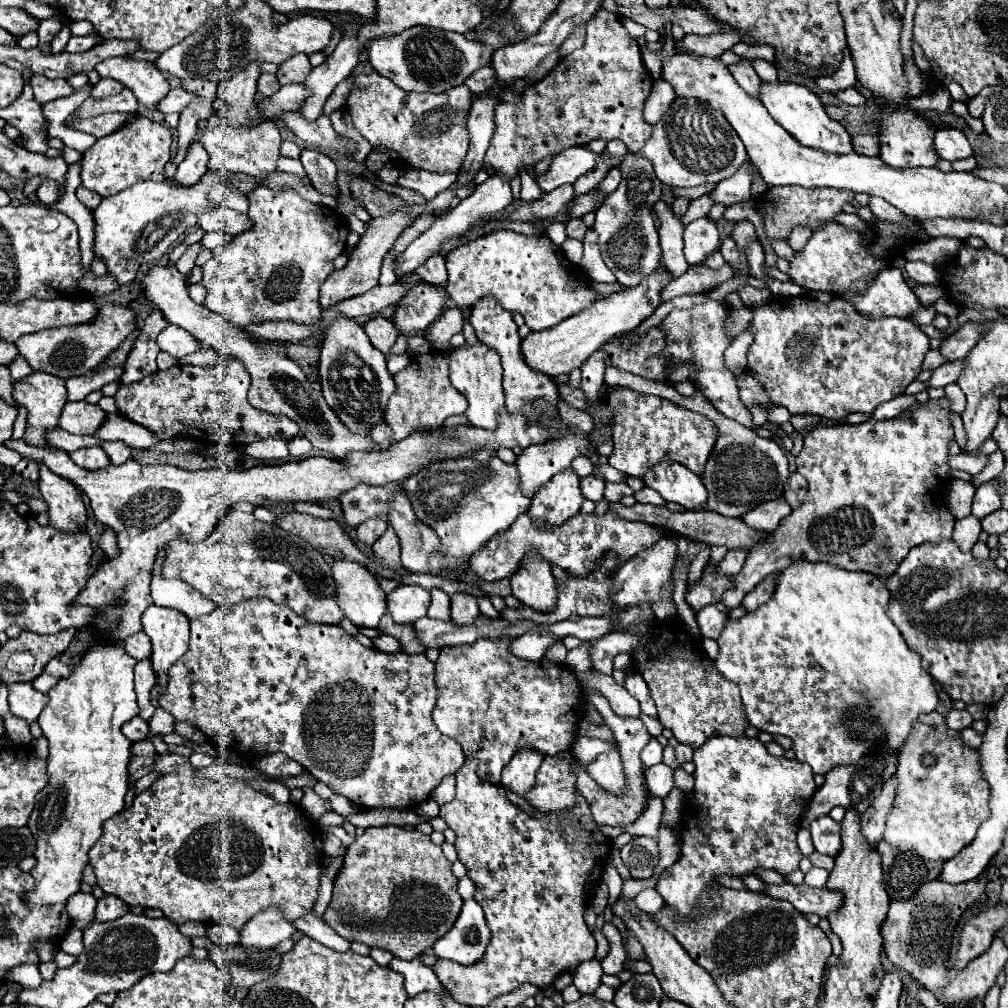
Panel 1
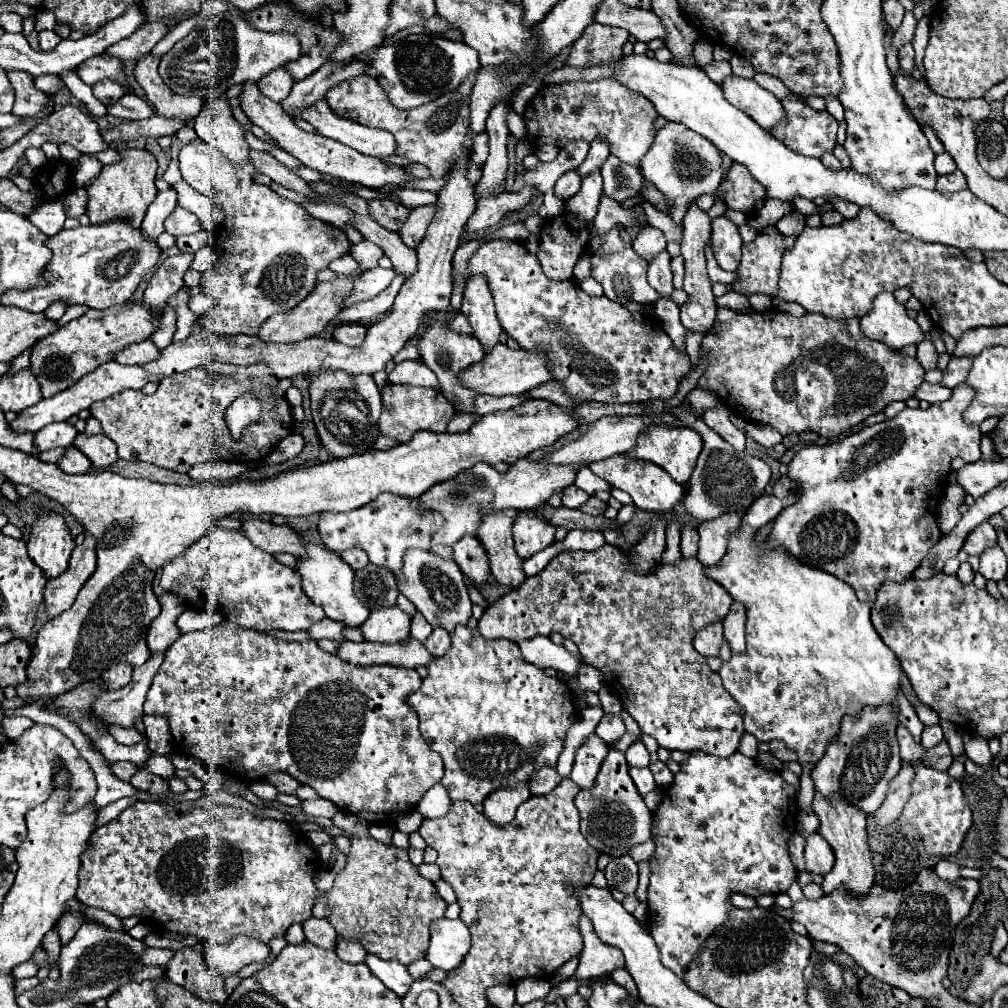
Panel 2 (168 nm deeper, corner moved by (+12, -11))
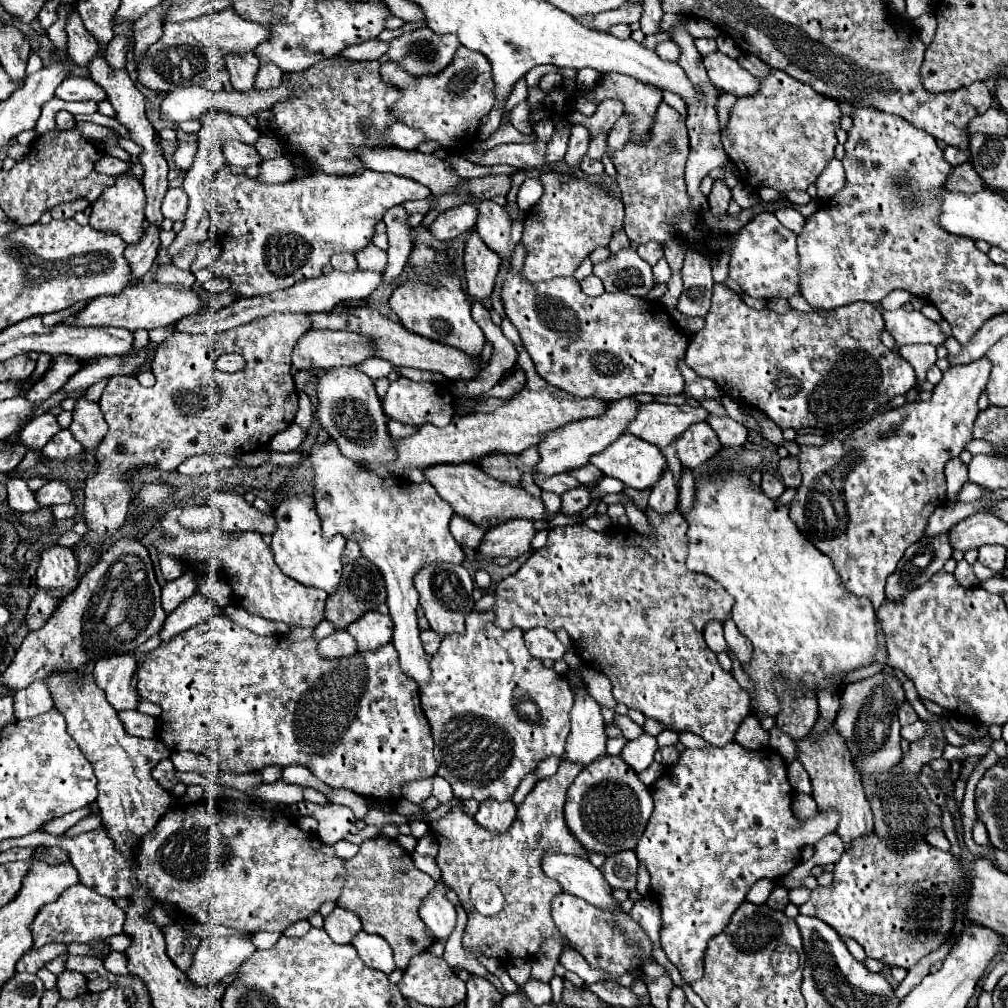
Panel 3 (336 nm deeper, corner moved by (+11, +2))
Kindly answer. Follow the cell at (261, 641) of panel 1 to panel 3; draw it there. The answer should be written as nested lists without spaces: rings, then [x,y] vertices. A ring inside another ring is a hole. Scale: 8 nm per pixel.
[[[213,615],[205,619],[205,623],[193,625],[189,631],[177,635],[173,641],[159,645],[157,649],[147,653],[145,663],[139,669],[139,685],[137,691],[141,699],[153,701],[161,705],[163,713],[159,717],[161,727],[159,727],[159,739],[165,743],[167,749],[171,751],[193,751],[193,753],[203,753],[211,765],[217,769],[227,769],[235,773],[249,773],[249,771],[259,771],[267,765],[279,765],[287,767],[293,763],[305,765],[317,779],[321,779],[329,787],[343,787],[351,789],[363,797],[369,797],[379,803],[397,803],[401,799],[401,787],[405,783],[417,781],[417,779],[427,779],[433,777],[437,771],[437,761],[433,755],[433,737],[431,737],[431,727],[423,715],[421,703],[419,703],[419,687],[405,675],[397,663],[397,651],[391,643],[367,651],[367,653],[355,653],[353,657],[341,657],[341,659],[321,659],[317,651],[317,641],[315,639],[291,639],[289,635],[255,635],[253,631],[233,623],[225,615]]]

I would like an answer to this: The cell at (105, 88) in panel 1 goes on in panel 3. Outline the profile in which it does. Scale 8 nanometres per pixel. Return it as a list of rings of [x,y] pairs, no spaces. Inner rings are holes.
[[[115,35],[105,49],[105,61],[113,69],[125,69],[125,63],[127,63],[125,55],[127,55],[127,37]]]

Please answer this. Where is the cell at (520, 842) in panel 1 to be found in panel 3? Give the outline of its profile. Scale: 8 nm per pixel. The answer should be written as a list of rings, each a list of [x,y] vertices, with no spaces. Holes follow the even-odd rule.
[[[563,759],[559,771],[553,777],[541,779],[537,789],[525,797],[513,825],[501,835],[485,831],[473,815],[463,811],[463,801],[459,799],[453,801],[441,819],[429,823],[431,835],[439,843],[435,859],[443,873],[443,883],[457,893],[469,917],[463,933],[463,949],[471,959],[479,961],[479,957],[491,957],[511,965],[511,959],[537,955],[541,945],[551,937],[559,939],[563,949],[571,949],[551,917],[551,901],[563,893],[563,889],[555,879],[547,879],[541,871],[541,859],[547,853],[565,853],[589,859],[589,851],[569,831],[563,813],[567,789],[581,769],[581,765]]]

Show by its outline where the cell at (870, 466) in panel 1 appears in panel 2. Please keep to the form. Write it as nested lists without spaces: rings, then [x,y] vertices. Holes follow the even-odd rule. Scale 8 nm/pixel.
[[[958,384],[952,388],[952,396],[946,402],[932,404],[928,410],[906,408],[892,420],[866,426],[844,440],[798,448],[796,456],[788,464],[788,476],[798,482],[800,498],[796,504],[780,512],[768,542],[772,546],[784,546],[806,566],[844,580],[854,588],[860,602],[872,604],[876,600],[876,592],[888,580],[906,580],[942,536],[936,522],[936,510],[950,472],[950,462],[956,456],[966,463],[978,462],[982,458],[982,432],[978,426],[966,424],[964,420],[964,410],[974,396],[976,390],[972,386]]]

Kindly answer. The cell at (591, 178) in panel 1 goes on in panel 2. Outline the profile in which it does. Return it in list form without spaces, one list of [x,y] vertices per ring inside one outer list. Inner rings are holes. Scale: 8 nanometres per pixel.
[[[598,136],[596,140],[592,140],[592,142],[590,142],[590,152],[588,152],[586,160],[578,166],[580,176],[588,176],[588,172],[592,172],[592,170],[600,168],[608,156],[610,156],[608,142],[606,142],[602,136]]]

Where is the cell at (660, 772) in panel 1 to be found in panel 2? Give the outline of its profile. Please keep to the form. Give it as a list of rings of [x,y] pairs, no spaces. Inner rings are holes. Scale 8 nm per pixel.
[[[630,766],[628,772],[630,772],[630,776],[632,776],[632,780],[634,780],[634,784],[636,784],[636,788],[638,788],[638,792],[642,796],[646,796],[648,792],[652,792],[656,788],[650,768],[634,768],[634,766]]]

